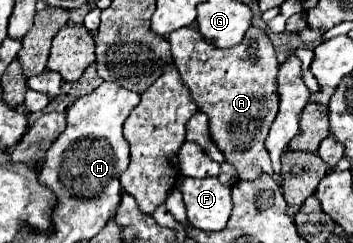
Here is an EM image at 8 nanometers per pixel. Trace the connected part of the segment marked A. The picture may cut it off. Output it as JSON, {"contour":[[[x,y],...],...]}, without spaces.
{"contour":[[[250,26],[238,46],[216,48],[208,44],[198,30],[180,28],[170,34],[168,42],[184,86],[198,110],[208,114],[212,142],[220,148],[226,162],[236,168],[238,178],[254,180],[260,174],[272,174],[264,140],[278,114],[276,74],[280,64],[266,32]]]}

